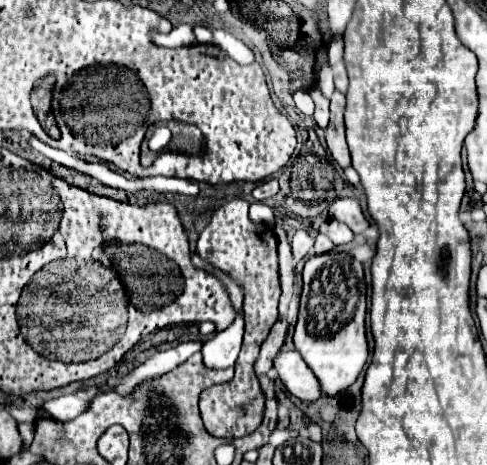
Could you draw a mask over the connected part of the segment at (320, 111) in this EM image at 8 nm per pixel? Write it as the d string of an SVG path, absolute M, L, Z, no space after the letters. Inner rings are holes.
M314 85L312 89L308 89L308 93L310 93L310 97L314 99L314 121L322 127L322 129L326 129L326 125L329 123L329 100L324 97L324 93L320 91L320 87L318 85Z

